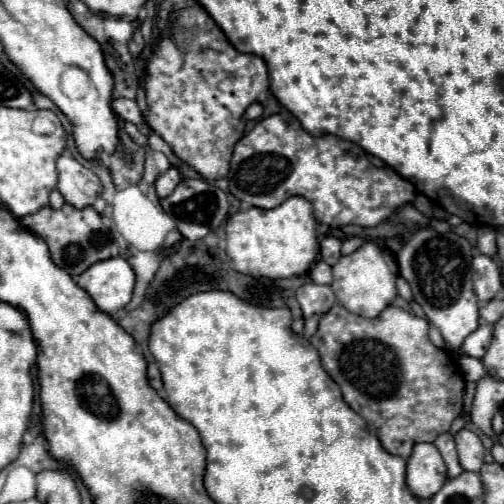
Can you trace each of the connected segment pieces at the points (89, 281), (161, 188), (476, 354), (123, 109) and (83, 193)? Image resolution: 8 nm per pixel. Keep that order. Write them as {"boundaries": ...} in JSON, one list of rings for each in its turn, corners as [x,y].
{"boundaries":[[[[115,256],[89,266],[79,276],[77,284],[89,292],[89,296],[101,308],[101,312],[113,314],[131,300],[135,272],[125,258]]],[[[171,168],[167,174],[161,174],[155,182],[155,188],[157,188],[157,196],[159,198],[167,198],[175,188],[177,184],[181,182],[181,174],[177,168]]],[[[483,324],[479,326],[473,334],[469,334],[463,342],[463,352],[467,356],[473,356],[477,360],[481,360],[489,348],[489,340],[491,340],[491,334],[493,334],[493,326],[491,324]]],[[[119,98],[111,102],[111,108],[115,114],[119,114],[125,122],[133,122],[133,124],[143,124],[145,118],[137,106],[135,100],[127,100],[127,98]]],[[[63,152],[57,158],[57,172],[59,172],[57,190],[75,208],[91,206],[95,198],[101,194],[99,178],[83,164],[79,164],[69,152]]]]}

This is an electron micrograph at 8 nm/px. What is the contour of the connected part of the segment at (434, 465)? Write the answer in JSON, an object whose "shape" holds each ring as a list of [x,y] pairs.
{"shape":[[[415,444],[407,460],[407,486],[419,498],[431,498],[447,480],[447,466],[435,444]]]}

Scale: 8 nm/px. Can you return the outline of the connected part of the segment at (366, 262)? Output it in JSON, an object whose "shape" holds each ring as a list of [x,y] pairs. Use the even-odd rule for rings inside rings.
{"shape":[[[373,242],[363,244],[359,250],[355,250],[349,256],[341,256],[341,260],[333,266],[333,292],[337,296],[337,302],[347,308],[353,314],[359,314],[363,318],[377,318],[381,310],[385,310],[391,300],[397,296],[395,278],[399,274],[397,262],[393,254],[379,248]]]}

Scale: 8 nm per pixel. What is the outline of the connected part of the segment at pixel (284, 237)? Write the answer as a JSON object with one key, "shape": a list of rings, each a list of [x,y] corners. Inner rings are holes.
{"shape":[[[291,196],[281,206],[271,210],[239,210],[229,216],[225,226],[227,256],[237,272],[245,272],[249,276],[265,276],[271,280],[299,276],[305,274],[317,258],[319,240],[315,228],[317,222],[313,216],[313,206],[303,196]]]}

